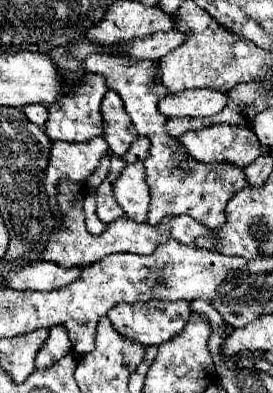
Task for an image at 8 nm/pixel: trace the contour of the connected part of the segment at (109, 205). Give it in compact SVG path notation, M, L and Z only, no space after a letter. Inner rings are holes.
M114 155L112 157L112 169L110 169L108 177L96 189L96 203L98 203L96 215L106 225L116 221L118 217L124 217L124 213L122 213L122 209L118 209L118 203L116 203L116 197L114 197L114 181L118 179L120 169L124 169L124 167L126 167L126 161L122 161L120 157Z

